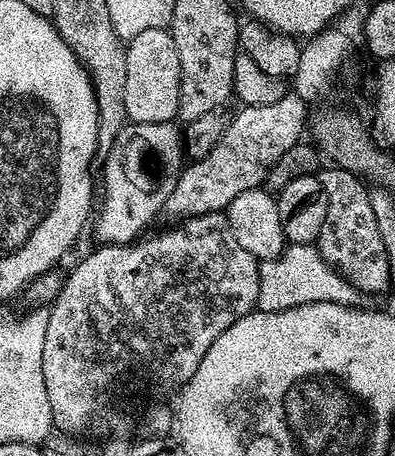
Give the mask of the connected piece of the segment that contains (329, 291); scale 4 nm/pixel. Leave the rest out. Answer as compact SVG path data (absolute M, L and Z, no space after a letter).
M284 246L275 259L264 259L259 265L260 311L285 311L310 303L354 304L357 292L319 256L318 246Z

